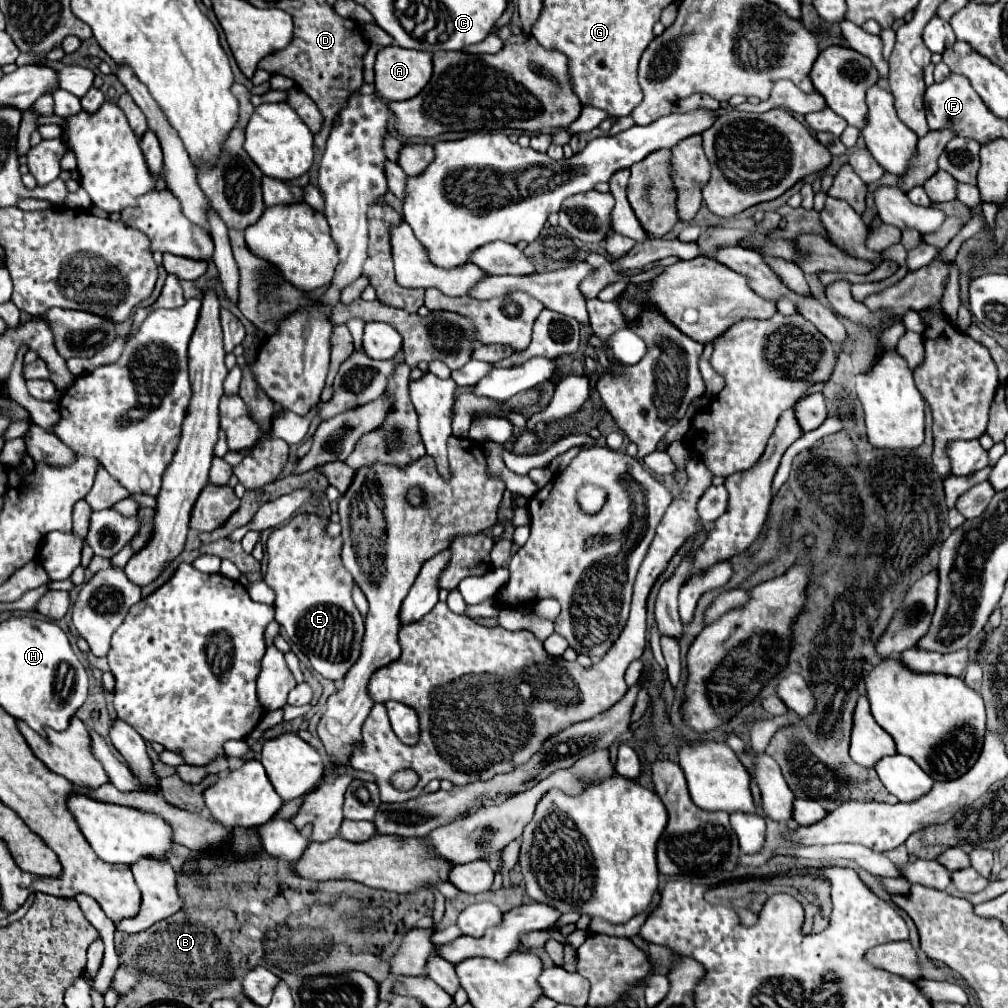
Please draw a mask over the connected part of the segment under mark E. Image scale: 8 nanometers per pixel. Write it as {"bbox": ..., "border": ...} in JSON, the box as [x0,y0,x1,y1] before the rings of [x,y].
{"bbox":[265,514,363,680],"border":[[[297,514],[287,526],[273,530],[267,540],[269,566],[265,582],[275,590],[275,620],[307,654],[311,666],[329,680],[343,680],[361,654],[363,616],[351,598],[353,578],[341,562],[341,536],[327,534],[329,518]]]}

